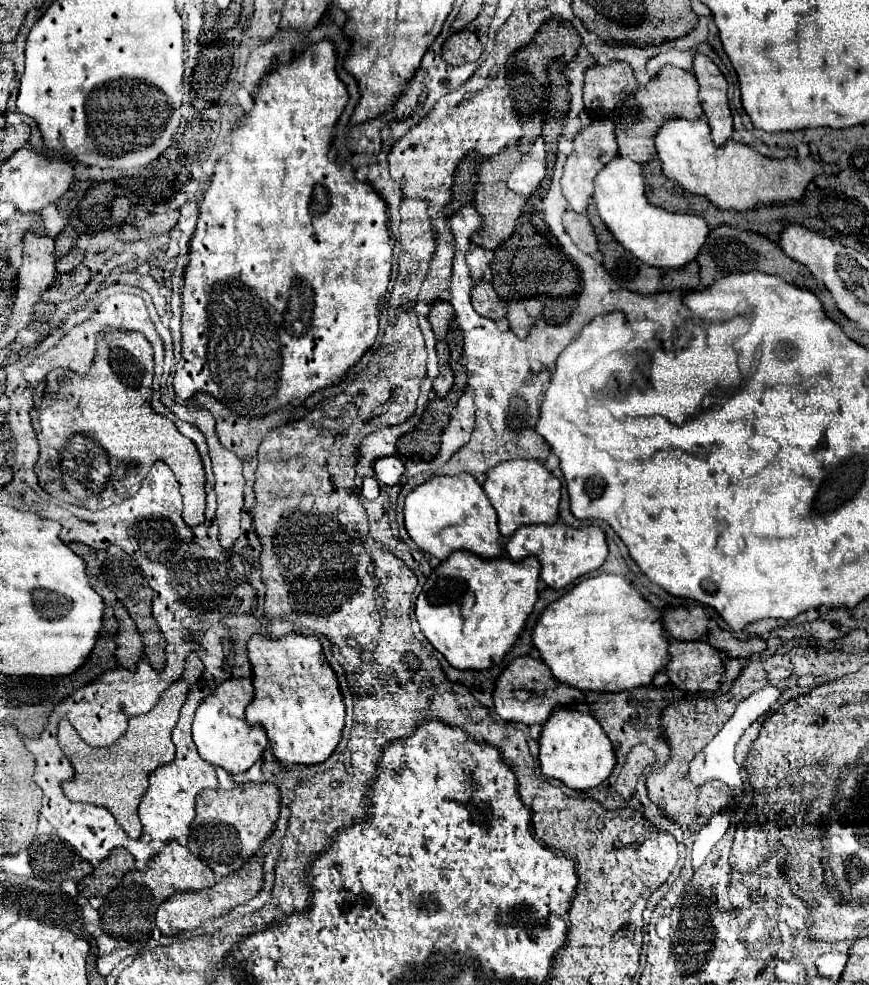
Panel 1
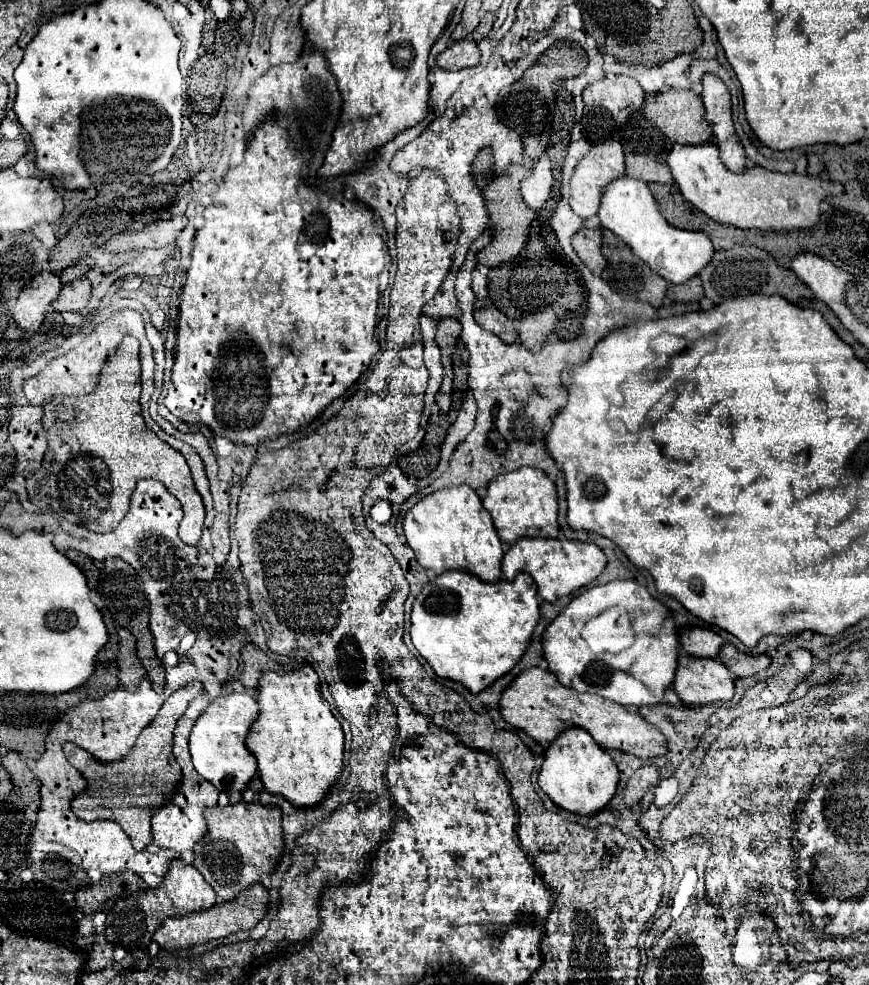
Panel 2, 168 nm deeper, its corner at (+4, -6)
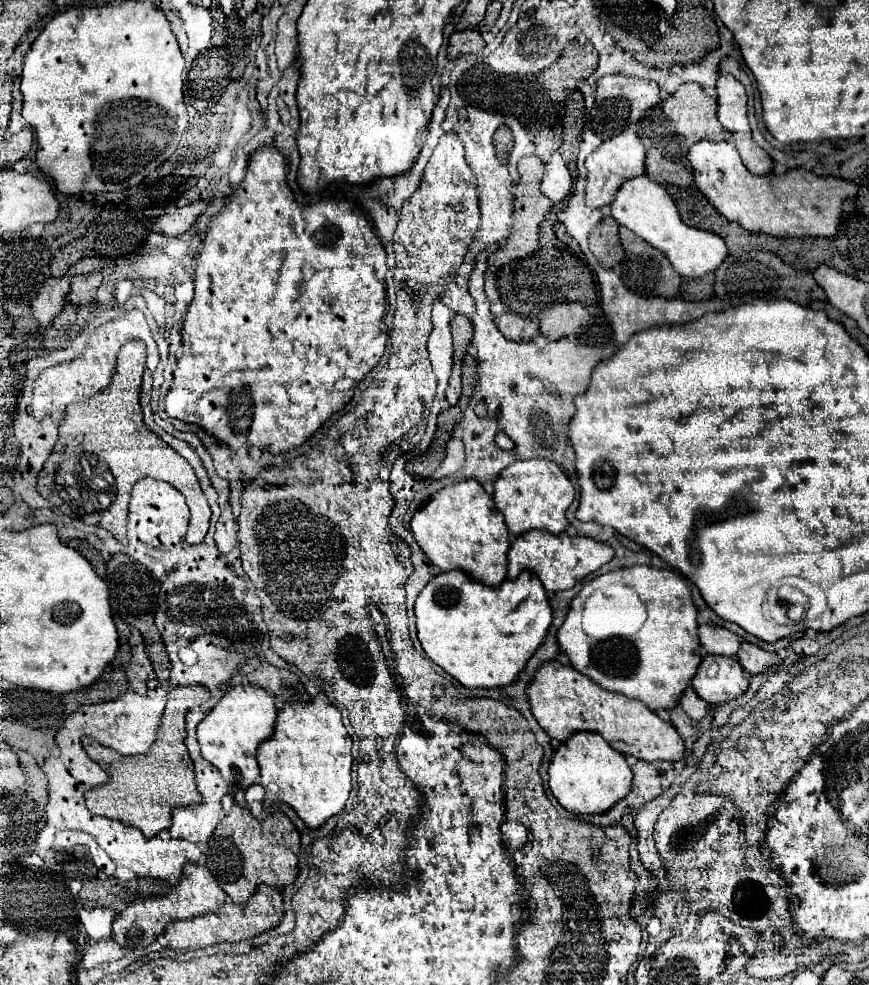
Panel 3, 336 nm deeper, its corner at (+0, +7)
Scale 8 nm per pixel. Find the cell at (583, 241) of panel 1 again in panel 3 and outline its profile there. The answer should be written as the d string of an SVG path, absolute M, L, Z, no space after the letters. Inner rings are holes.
M605 217L589 235L589 247L603 267L615 267L621 263L625 251L619 241L619 223L613 217Z

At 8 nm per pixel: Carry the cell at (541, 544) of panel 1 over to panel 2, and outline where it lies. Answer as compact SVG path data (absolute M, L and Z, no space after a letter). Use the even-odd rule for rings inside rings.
M519 538L503 556L503 576L513 580L517 572L527 572L535 580L539 596L547 602L555 602L557 598L567 596L595 580L603 572L605 564L607 560L603 550L591 542L567 538Z

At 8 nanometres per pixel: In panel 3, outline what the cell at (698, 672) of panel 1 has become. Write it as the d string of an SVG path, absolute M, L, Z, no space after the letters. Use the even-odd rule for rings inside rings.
M705 655L691 685L703 701L721 705L743 695L749 687L749 677L735 657Z

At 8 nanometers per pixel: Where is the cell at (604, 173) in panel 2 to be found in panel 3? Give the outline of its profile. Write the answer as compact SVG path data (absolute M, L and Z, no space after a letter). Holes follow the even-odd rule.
M623 131L621 135L603 141L585 161L587 167L587 205L589 207L603 207L611 205L615 199L617 189L621 187L621 181L627 181L631 177L645 175L645 147L637 135L631 131Z

